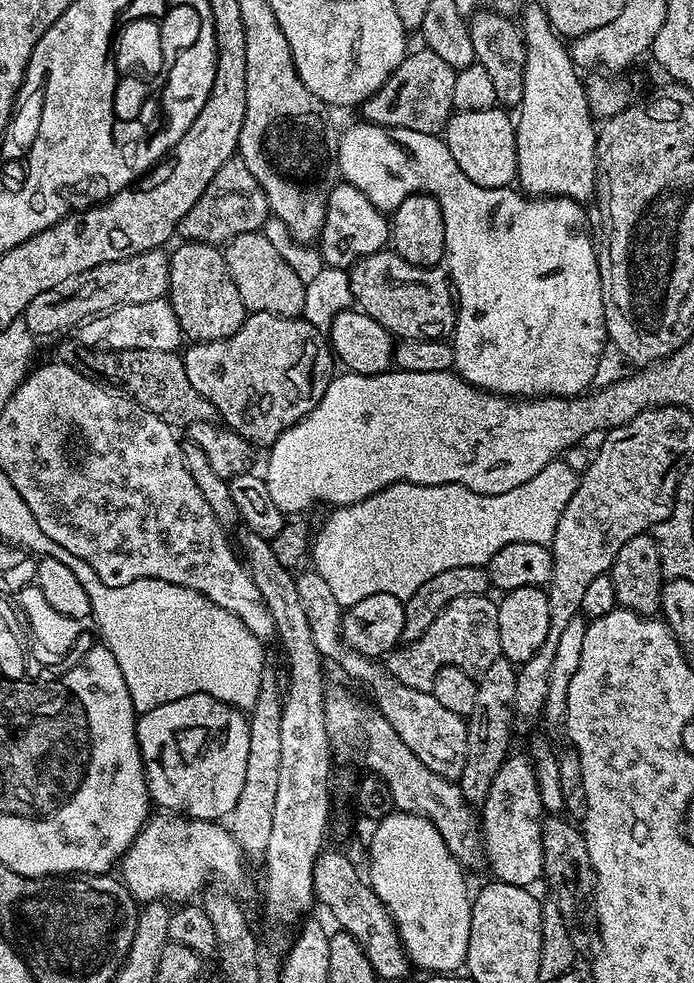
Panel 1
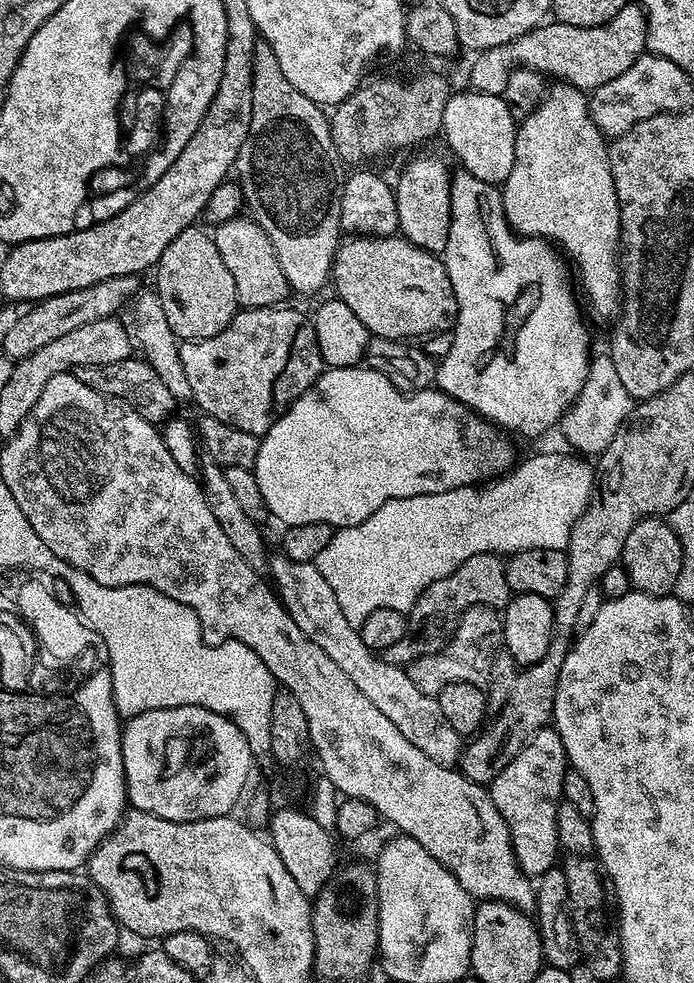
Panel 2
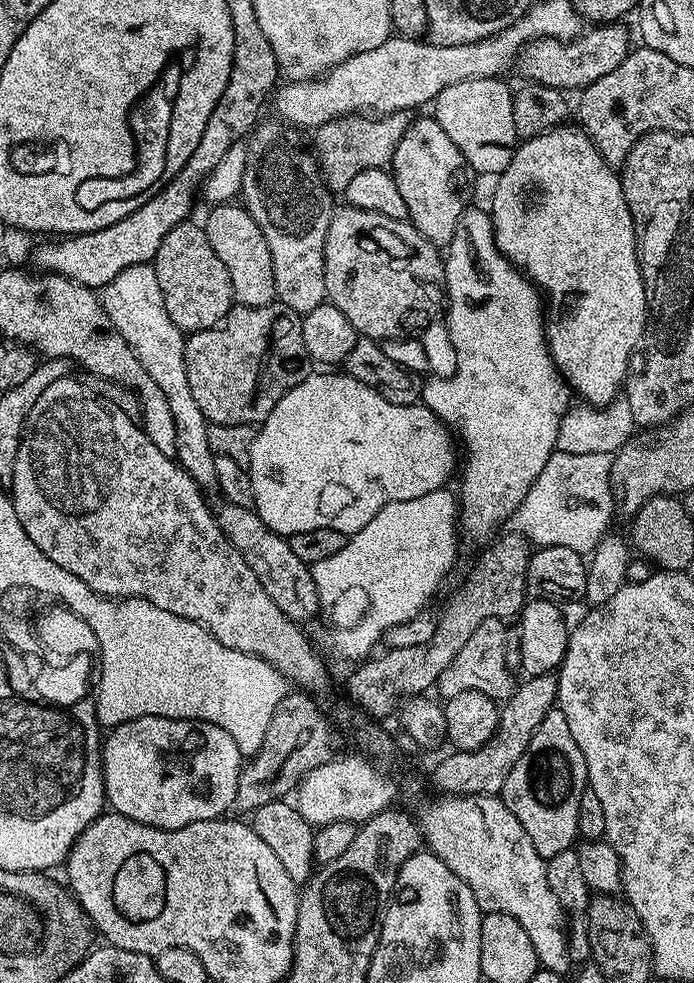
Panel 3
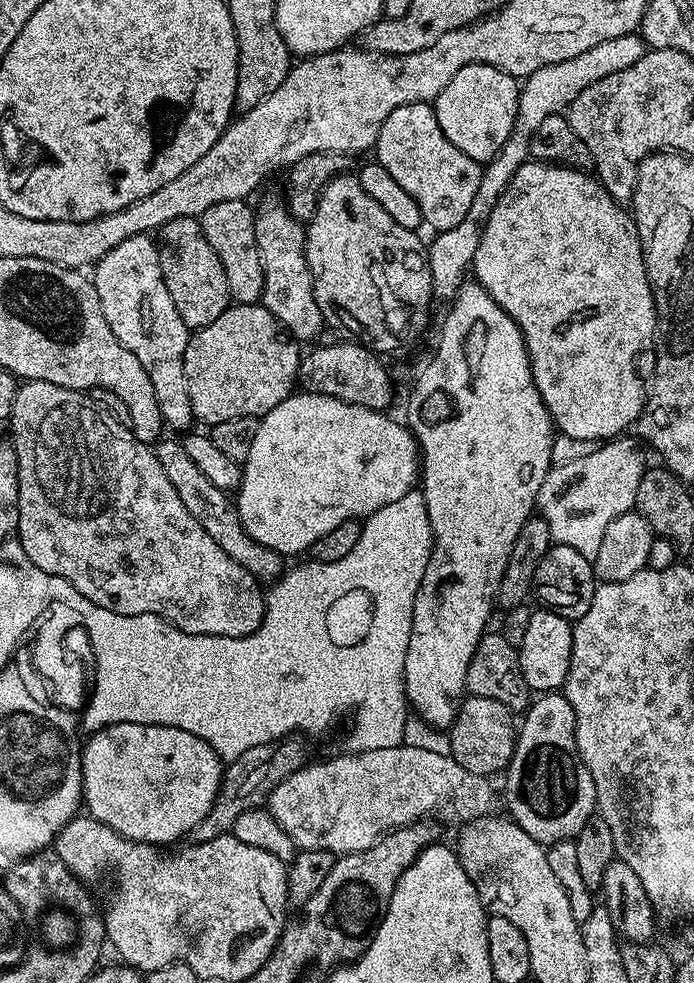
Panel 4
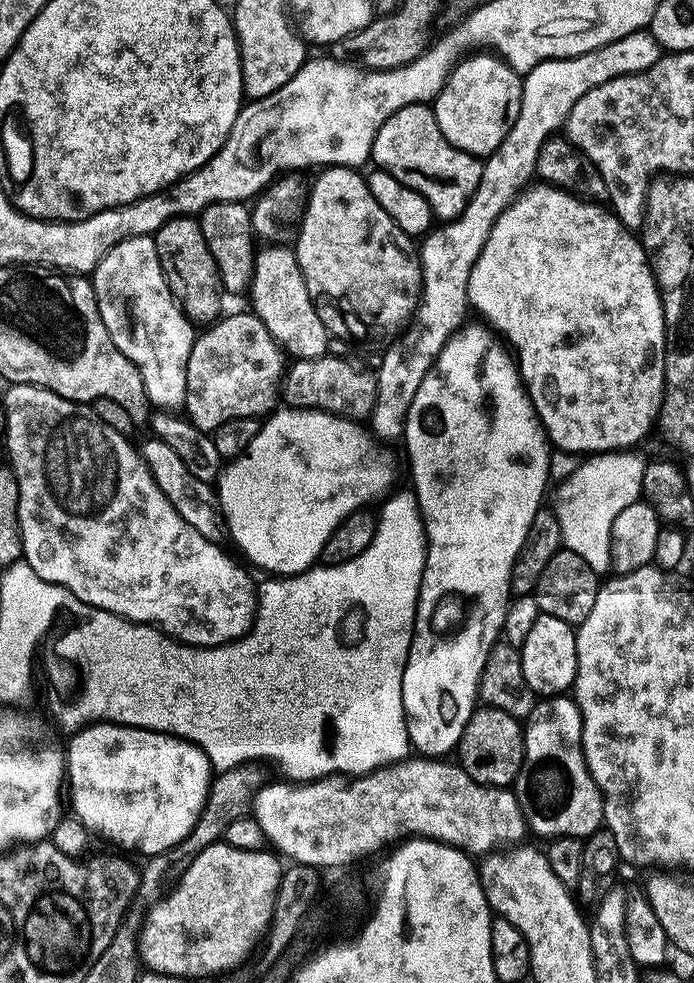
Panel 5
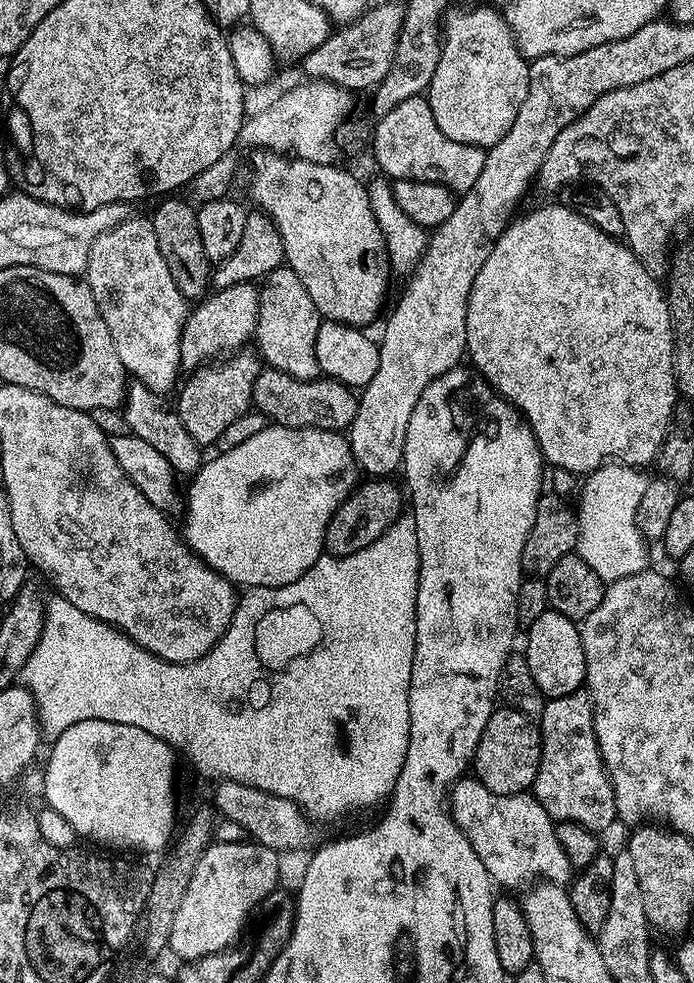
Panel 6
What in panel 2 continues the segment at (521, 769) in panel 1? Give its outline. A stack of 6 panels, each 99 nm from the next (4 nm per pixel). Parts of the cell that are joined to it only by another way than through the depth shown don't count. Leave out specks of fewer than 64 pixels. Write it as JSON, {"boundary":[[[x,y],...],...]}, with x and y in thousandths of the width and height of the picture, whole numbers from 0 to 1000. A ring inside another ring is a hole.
{"boundary":[[[800,740],[775,743],[744,770],[706,797],[709,815],[729,836],[738,864],[751,887],[775,893],[803,878],[808,870],[801,820],[813,809],[813,789],[820,785],[818,768]]]}

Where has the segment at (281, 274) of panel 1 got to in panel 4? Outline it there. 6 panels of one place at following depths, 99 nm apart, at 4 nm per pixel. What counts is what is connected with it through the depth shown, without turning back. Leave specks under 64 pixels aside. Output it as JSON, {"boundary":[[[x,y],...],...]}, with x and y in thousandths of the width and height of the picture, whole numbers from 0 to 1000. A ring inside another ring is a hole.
{"boundary":[[[357,203],[314,205],[285,221],[291,238],[297,238],[297,246],[303,246],[308,258],[314,258],[314,267],[320,267],[320,275],[326,275],[329,303],[334,309],[372,309],[380,299],[380,276],[369,245],[369,222],[365,209],[360,209]]]}

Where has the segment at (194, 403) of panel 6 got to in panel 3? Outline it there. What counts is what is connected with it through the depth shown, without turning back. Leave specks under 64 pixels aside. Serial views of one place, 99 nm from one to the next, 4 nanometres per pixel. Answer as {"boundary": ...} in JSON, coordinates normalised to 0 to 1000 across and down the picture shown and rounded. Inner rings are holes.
{"boundary":[[[402,307],[370,313],[337,311],[307,334],[285,336],[267,345],[265,367],[274,397],[301,431],[373,433],[392,420],[395,413],[406,409],[411,401],[438,388],[438,373],[445,372],[447,365],[437,347],[434,318]]]}

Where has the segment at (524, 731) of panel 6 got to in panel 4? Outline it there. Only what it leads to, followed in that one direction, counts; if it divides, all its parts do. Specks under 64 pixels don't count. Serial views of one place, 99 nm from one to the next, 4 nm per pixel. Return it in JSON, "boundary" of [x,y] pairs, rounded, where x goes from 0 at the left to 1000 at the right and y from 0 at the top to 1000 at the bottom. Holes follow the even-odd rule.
{"boundary":[[[676,707],[661,713],[657,732],[644,742],[648,768],[660,775],[660,779],[671,782],[687,791],[709,789],[713,785],[725,786],[738,774],[738,765],[744,762],[745,738],[738,737],[741,725],[723,714],[712,710],[695,710]]]}

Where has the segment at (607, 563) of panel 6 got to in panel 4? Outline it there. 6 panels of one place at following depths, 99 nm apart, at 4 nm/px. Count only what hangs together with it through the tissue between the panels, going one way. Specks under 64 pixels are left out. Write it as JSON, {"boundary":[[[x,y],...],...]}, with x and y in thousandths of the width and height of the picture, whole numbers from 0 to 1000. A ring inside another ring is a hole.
{"boundary":[[[883,446],[854,455],[859,457],[849,464],[830,464],[814,472],[803,471],[790,477],[772,504],[772,517],[787,535],[793,535],[797,550],[827,555],[827,560],[852,571],[866,558],[880,529],[916,516],[919,490],[928,484],[931,471],[922,465],[924,453],[915,447],[905,447]]]}

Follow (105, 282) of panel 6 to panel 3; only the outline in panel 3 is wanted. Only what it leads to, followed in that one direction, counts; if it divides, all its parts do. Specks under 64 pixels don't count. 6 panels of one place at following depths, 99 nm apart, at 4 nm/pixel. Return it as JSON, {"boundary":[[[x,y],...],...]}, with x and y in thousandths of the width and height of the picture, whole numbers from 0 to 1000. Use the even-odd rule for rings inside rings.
{"boundary":[[[219,269],[187,271],[170,279],[147,294],[150,318],[159,323],[164,336],[176,340],[179,347],[193,356],[199,368],[228,389],[233,401],[239,401],[239,409],[251,421],[251,437],[256,440],[252,469],[265,477],[274,486],[288,493],[290,497],[310,497],[311,482],[308,470],[313,463],[305,459],[300,445],[300,427],[285,414],[284,407],[274,397],[274,385],[268,385],[268,368],[265,367],[267,339],[259,337],[251,328],[245,328],[245,319],[239,319],[239,307],[233,307],[233,295],[228,291],[228,279]]]}

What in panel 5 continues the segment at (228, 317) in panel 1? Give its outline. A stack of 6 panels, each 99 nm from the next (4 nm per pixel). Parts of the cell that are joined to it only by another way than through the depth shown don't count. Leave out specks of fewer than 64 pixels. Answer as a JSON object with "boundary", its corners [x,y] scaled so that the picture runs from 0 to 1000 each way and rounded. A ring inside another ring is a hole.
{"boundary":[[[282,220],[245,222],[223,236],[222,243],[236,282],[265,320],[282,332],[305,330],[320,317],[320,294],[314,271],[308,267],[308,258],[303,258],[303,250],[297,250],[297,242],[291,242],[287,223]]]}

